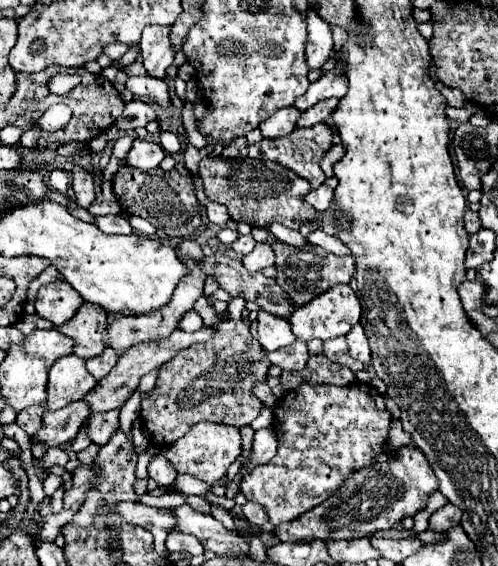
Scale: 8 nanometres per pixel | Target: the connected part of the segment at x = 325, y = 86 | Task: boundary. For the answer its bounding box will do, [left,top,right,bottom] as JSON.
[294,69,348,111]

